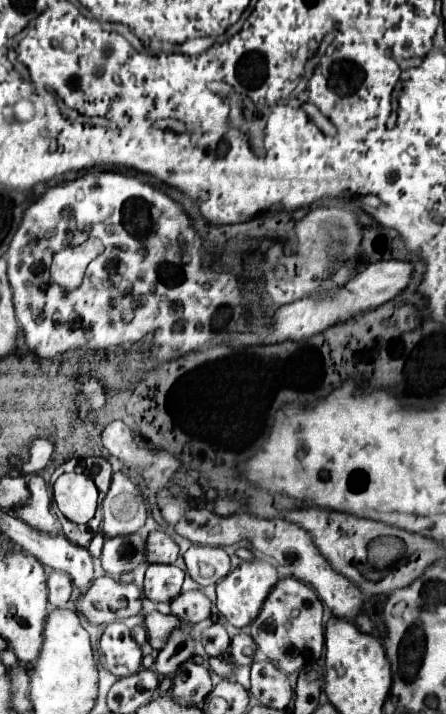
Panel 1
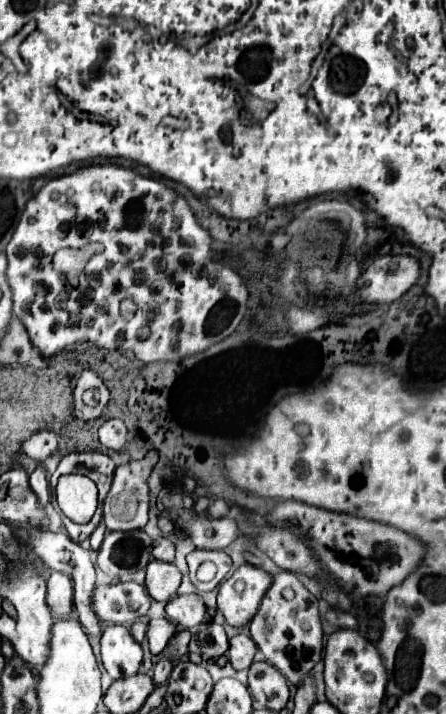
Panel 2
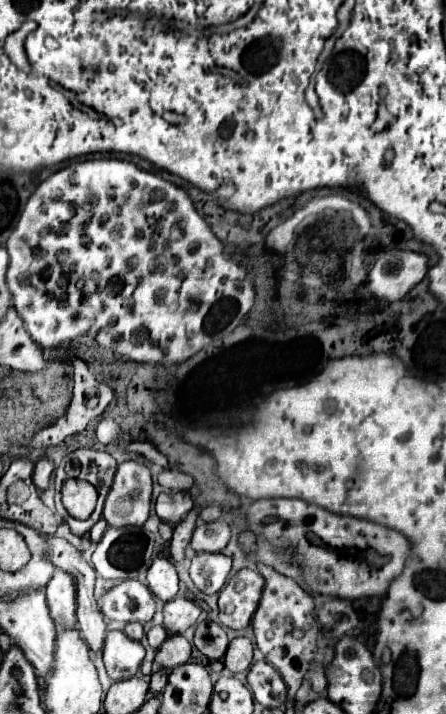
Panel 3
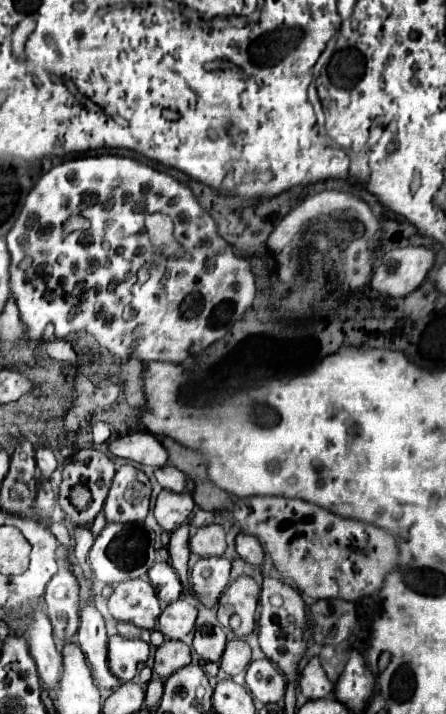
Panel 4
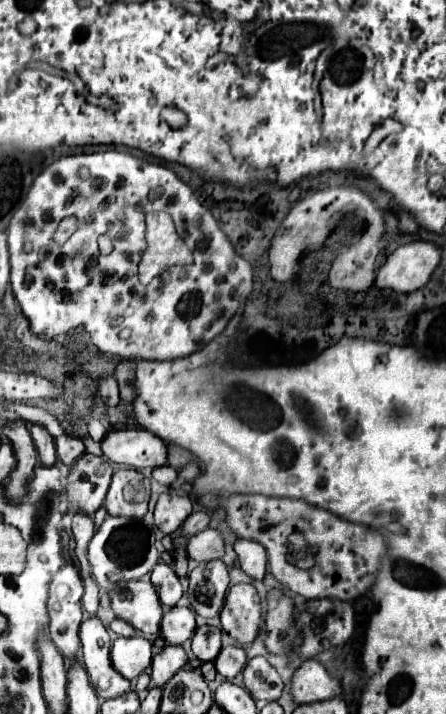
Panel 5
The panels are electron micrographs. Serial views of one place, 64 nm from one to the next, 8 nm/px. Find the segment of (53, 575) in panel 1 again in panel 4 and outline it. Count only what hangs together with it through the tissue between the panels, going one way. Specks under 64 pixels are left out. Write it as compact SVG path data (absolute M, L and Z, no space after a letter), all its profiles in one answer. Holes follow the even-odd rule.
M60 568L48 582L44 602L48 602L48 618L54 626L58 642L70 640L80 622L80 586L70 568Z

